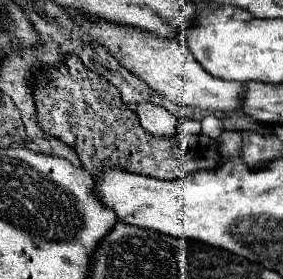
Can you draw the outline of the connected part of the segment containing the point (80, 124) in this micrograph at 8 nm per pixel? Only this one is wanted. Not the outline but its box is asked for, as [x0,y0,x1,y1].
[31,54,179,178]

